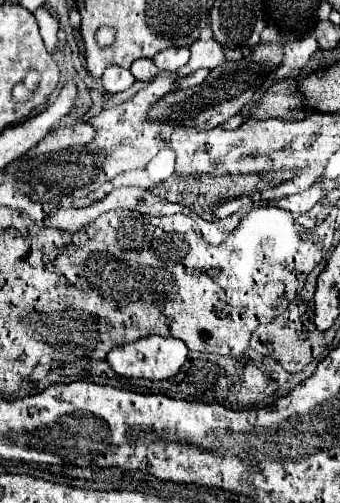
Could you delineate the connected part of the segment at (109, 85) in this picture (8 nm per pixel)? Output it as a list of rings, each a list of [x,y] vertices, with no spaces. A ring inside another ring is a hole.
[[[110,67],[104,73],[104,89],[110,95],[120,93],[120,91],[126,91],[132,83],[134,83],[132,73],[126,71],[126,69],[122,69],[122,67]]]

